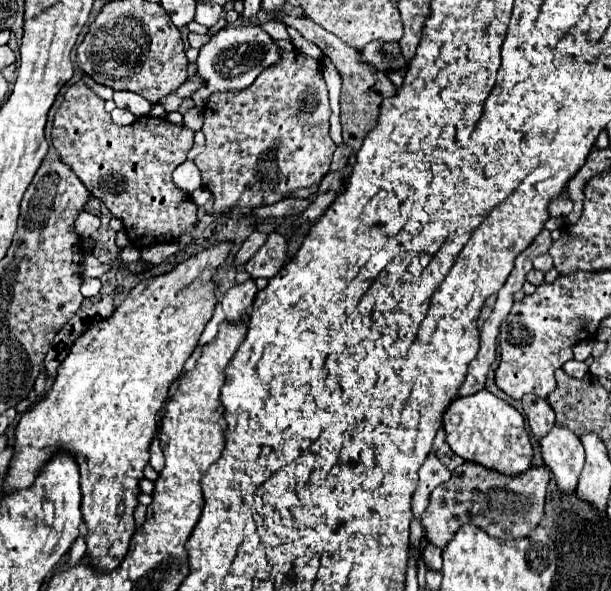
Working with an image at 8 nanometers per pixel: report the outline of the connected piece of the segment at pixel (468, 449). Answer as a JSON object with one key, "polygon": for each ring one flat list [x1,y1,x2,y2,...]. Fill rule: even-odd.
{"polygon":[[487,390,455,398,443,412,443,430,447,434,447,444,463,460,483,464,509,476,525,472,531,466,533,450,523,416]]}

